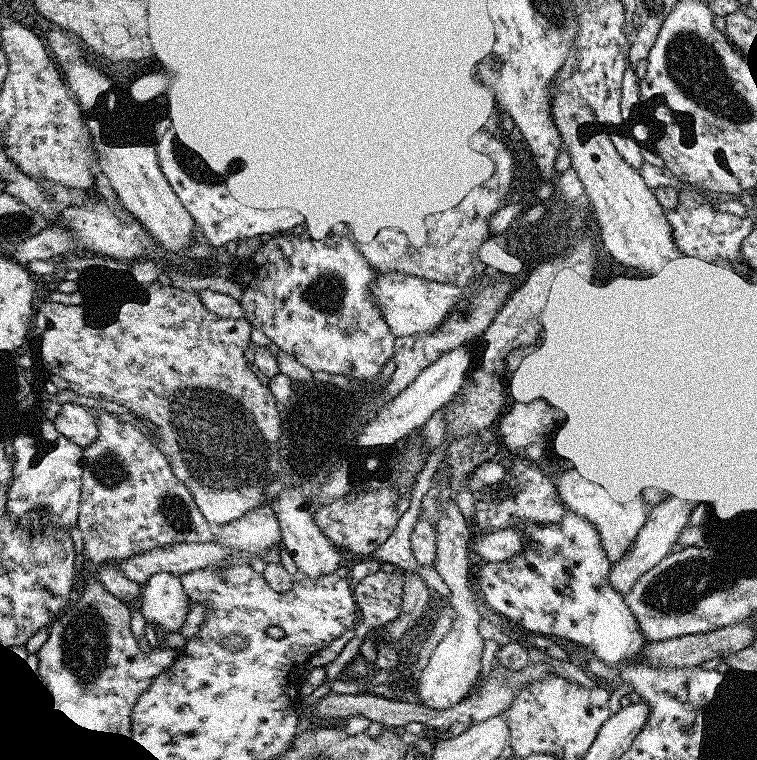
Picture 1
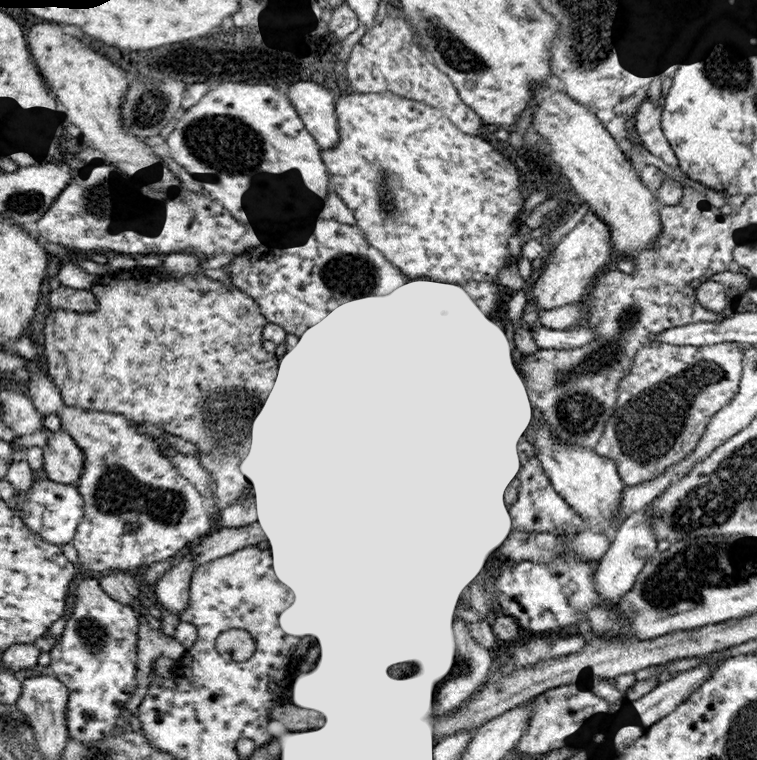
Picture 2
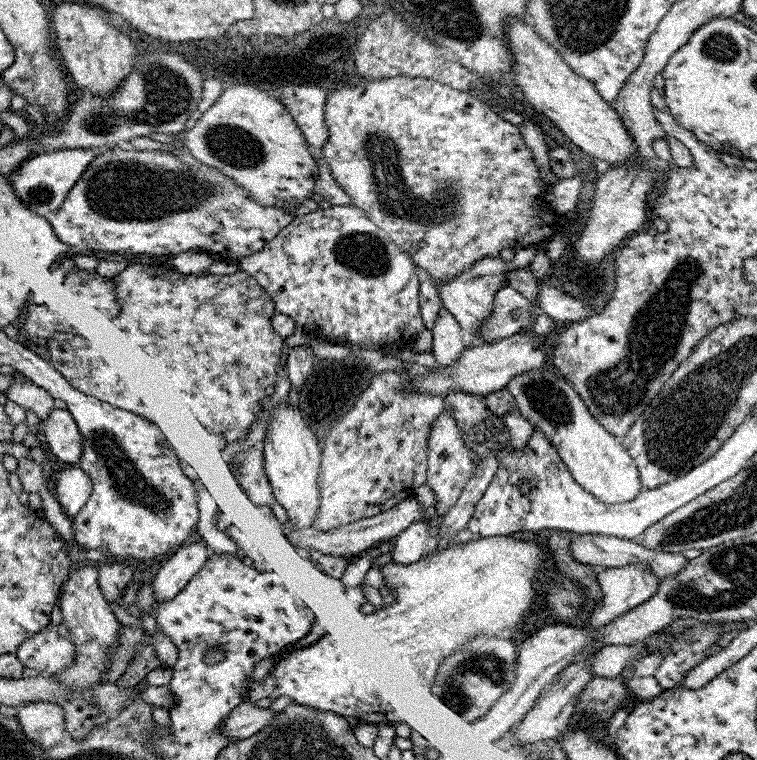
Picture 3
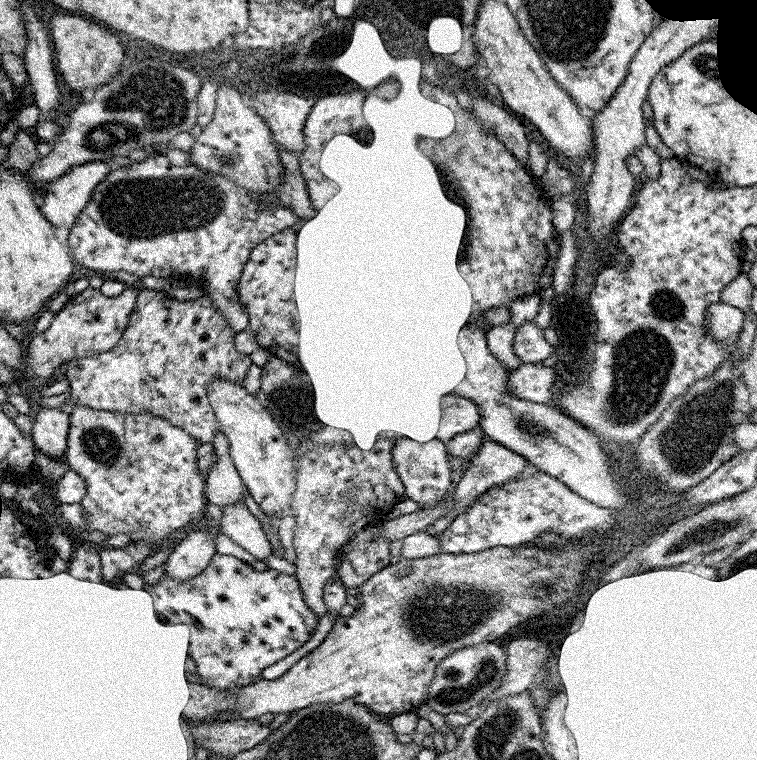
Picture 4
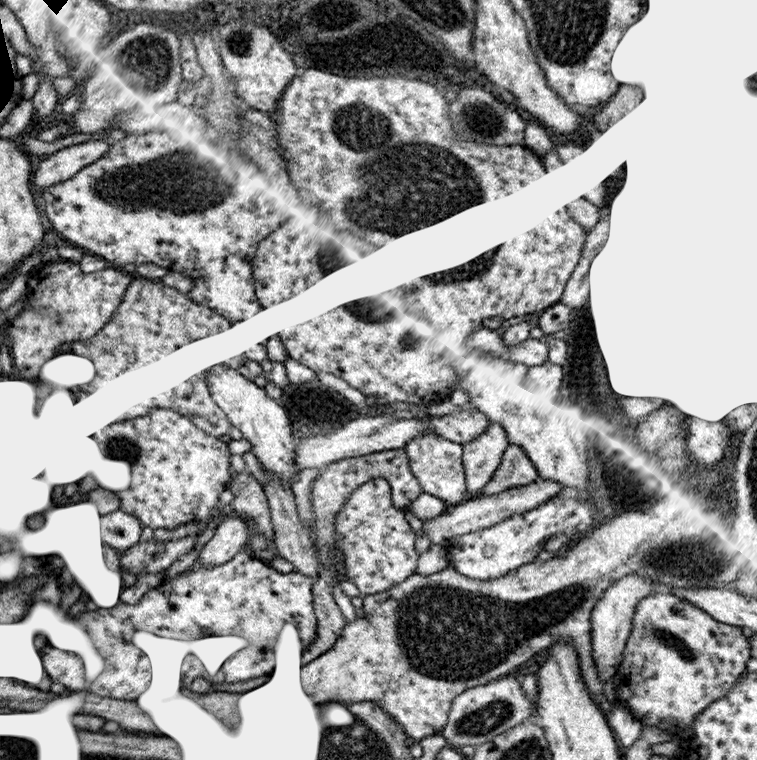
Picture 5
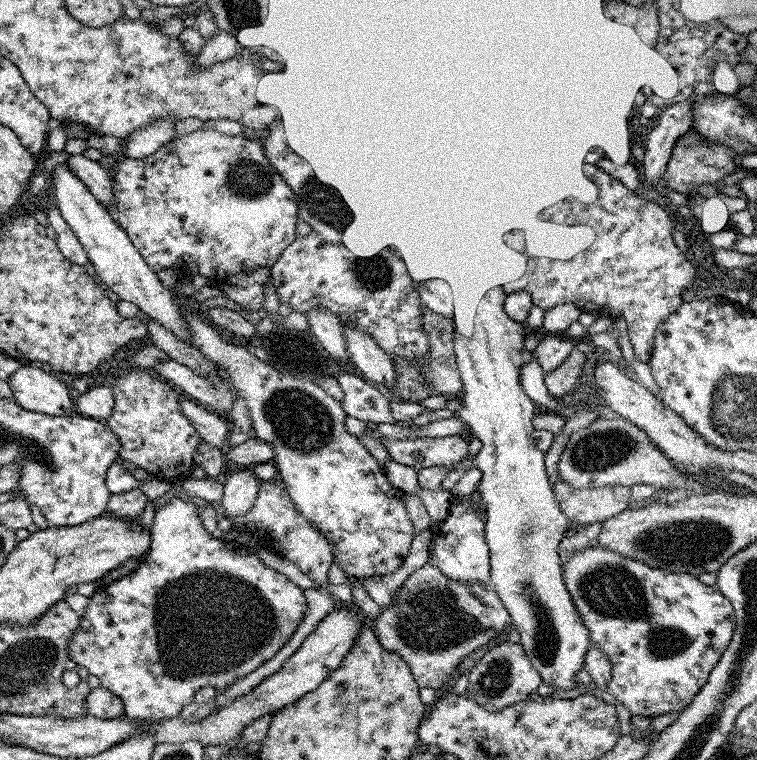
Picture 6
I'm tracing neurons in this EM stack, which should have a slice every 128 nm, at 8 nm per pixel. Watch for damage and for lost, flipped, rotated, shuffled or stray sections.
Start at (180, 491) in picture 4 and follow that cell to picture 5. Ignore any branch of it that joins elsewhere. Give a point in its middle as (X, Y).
(168, 472)

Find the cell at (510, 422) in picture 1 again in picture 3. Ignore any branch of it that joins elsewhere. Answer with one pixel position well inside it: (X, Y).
(678, 285)

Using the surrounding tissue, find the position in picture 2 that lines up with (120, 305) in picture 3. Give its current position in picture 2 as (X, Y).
(112, 311)

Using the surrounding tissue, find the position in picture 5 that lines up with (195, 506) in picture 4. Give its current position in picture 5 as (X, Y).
(216, 510)

